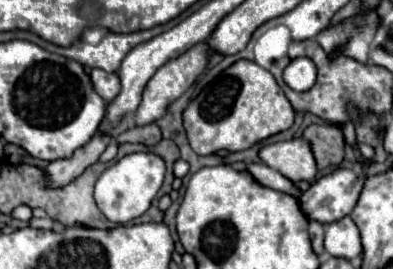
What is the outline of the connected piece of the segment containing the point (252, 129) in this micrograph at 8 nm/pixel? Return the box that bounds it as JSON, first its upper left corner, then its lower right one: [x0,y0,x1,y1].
[184,59,294,155]

